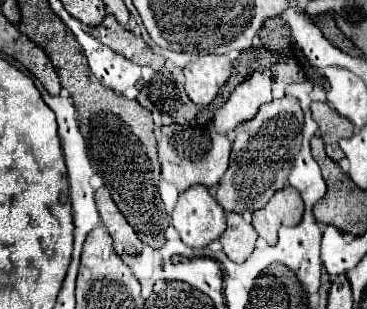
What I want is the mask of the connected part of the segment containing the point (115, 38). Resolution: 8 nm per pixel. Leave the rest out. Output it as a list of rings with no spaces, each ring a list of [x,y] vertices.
[[[112,16],[104,18],[104,26],[92,28],[92,36],[98,38],[108,48],[116,50],[118,54],[126,56],[128,60],[136,62],[136,64],[150,66],[156,72],[164,68],[166,60],[162,56],[154,54],[150,50],[150,46],[140,36],[134,36],[130,30],[126,30],[124,26],[120,26],[116,22],[116,18],[112,18]]]

